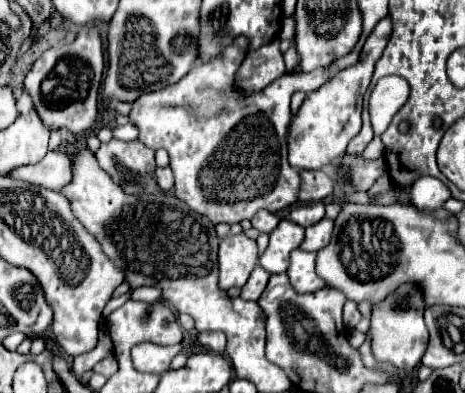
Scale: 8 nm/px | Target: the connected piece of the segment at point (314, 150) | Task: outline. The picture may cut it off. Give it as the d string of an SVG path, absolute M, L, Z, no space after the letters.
M390 18L380 20L374 26L372 34L368 36L360 60L354 66L340 70L332 80L328 80L324 86L320 86L318 90L310 92L310 96L306 96L298 114L292 118L290 136L288 136L288 160L294 170L296 168L300 168L300 172L320 170L322 166L330 166L334 160L346 154L348 142L362 128L362 96L370 84L376 60L382 56L388 44L390 32L392 32Z

